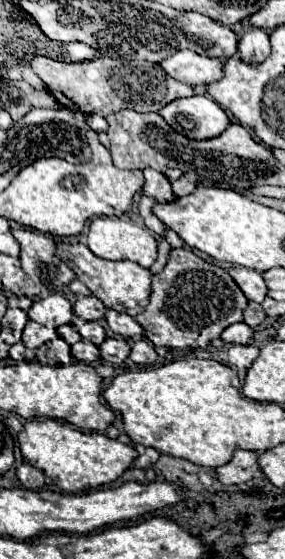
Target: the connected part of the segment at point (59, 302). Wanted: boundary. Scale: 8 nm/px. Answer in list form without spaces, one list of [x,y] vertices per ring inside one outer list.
[[[47,295],[43,299],[35,299],[31,309],[27,311],[29,319],[47,325],[47,327],[59,327],[65,323],[71,323],[73,309],[71,303],[63,295]]]

